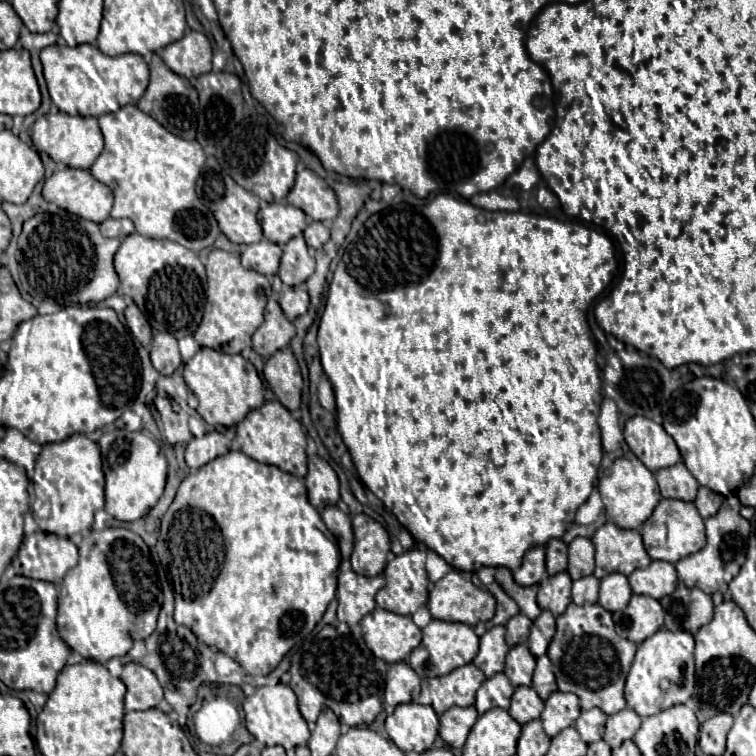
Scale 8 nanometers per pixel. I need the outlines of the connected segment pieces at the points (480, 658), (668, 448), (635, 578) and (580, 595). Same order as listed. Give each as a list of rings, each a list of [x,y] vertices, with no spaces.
[[[494,626],[480,638],[480,650],[472,662],[476,666],[480,666],[480,670],[486,674],[486,678],[504,670],[504,658],[508,652],[504,634],[506,634],[504,626]]]
[[[632,416],[626,420],[624,440],[638,460],[652,472],[680,462],[676,442],[660,424],[646,416]]]
[[[652,560],[650,566],[634,570],[628,576],[628,582],[634,594],[646,594],[660,600],[674,592],[678,578],[676,578],[674,564],[664,560]]]
[[[584,576],[572,584],[572,600],[578,606],[584,604],[596,604],[598,602],[598,578],[596,576]]]

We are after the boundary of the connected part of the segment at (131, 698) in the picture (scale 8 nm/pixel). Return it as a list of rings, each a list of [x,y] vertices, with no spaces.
[[[126,664],[120,680],[126,684],[126,710],[148,710],[162,700],[162,686],[156,674],[140,664]]]

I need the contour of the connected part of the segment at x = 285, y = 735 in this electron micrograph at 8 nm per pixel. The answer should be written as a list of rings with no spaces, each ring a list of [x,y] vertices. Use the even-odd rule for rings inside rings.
[[[288,684],[256,688],[256,692],[244,700],[242,708],[246,712],[246,726],[248,726],[250,734],[266,746],[280,744],[286,750],[290,750],[290,748],[296,748],[296,746],[304,746],[310,738],[308,724],[298,710],[296,694],[292,692],[292,688]]]

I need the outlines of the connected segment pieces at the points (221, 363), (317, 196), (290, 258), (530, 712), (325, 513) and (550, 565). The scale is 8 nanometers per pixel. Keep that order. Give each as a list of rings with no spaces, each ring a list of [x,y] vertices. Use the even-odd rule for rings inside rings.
[[[200,348],[194,358],[184,362],[184,382],[196,394],[196,412],[212,426],[236,426],[250,410],[264,404],[262,380],[254,364],[240,354],[224,354],[212,348]]]
[[[310,168],[296,174],[296,184],[292,186],[286,202],[304,210],[312,220],[332,220],[338,216],[338,200],[334,190]]]
[[[296,236],[284,246],[278,276],[288,286],[300,286],[312,274],[314,274],[314,258],[308,254],[304,238]]]
[[[518,686],[514,696],[512,696],[512,704],[510,704],[510,714],[512,718],[516,718],[516,722],[526,724],[530,720],[540,718],[544,710],[544,702],[542,698],[536,694],[534,688],[530,686]]]
[[[326,506],[322,510],[322,520],[328,526],[328,530],[336,536],[338,548],[342,552],[342,558],[348,560],[350,558],[350,552],[352,552],[352,544],[354,544],[350,516],[344,514],[344,512],[340,512],[336,506]]]
[[[554,538],[546,544],[546,570],[548,574],[558,574],[566,570],[566,562],[568,562],[568,546]]]

